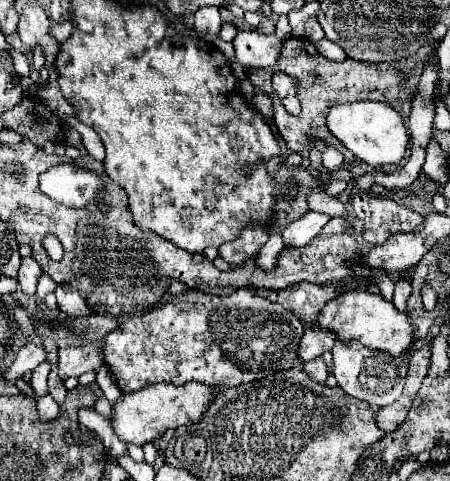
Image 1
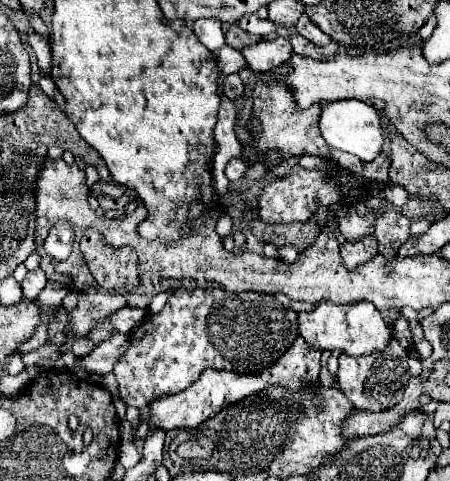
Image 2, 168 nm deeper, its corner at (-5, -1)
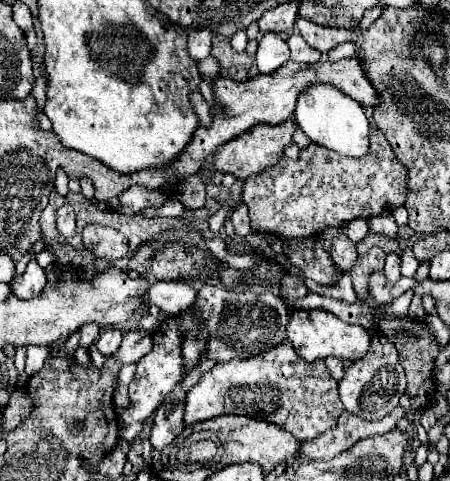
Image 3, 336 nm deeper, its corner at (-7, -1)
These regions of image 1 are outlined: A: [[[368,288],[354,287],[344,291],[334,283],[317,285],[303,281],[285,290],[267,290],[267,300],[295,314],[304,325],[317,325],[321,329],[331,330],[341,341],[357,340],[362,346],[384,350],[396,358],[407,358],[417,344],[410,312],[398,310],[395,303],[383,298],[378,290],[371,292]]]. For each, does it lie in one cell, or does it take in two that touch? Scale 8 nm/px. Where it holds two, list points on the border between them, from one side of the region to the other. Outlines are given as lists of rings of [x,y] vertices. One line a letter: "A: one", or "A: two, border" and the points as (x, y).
A: two, border (341, 290), (320, 310), (314, 324)

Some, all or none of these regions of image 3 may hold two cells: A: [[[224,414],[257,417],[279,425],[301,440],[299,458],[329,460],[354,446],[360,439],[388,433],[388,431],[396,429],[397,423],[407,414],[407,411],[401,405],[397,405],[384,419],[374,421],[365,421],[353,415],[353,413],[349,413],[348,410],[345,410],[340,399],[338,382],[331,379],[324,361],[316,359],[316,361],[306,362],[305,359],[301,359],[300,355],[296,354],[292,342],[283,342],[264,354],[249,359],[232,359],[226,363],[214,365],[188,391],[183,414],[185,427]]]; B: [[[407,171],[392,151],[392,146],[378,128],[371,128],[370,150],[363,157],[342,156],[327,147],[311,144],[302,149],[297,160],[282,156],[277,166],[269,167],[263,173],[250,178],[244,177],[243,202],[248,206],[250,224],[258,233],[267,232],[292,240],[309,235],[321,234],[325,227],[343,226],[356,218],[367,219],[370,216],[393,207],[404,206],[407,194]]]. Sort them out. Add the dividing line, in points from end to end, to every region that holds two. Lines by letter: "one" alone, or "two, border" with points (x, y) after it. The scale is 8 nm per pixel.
A: two, border (344, 409), (334, 426), (302, 442)
B: one

